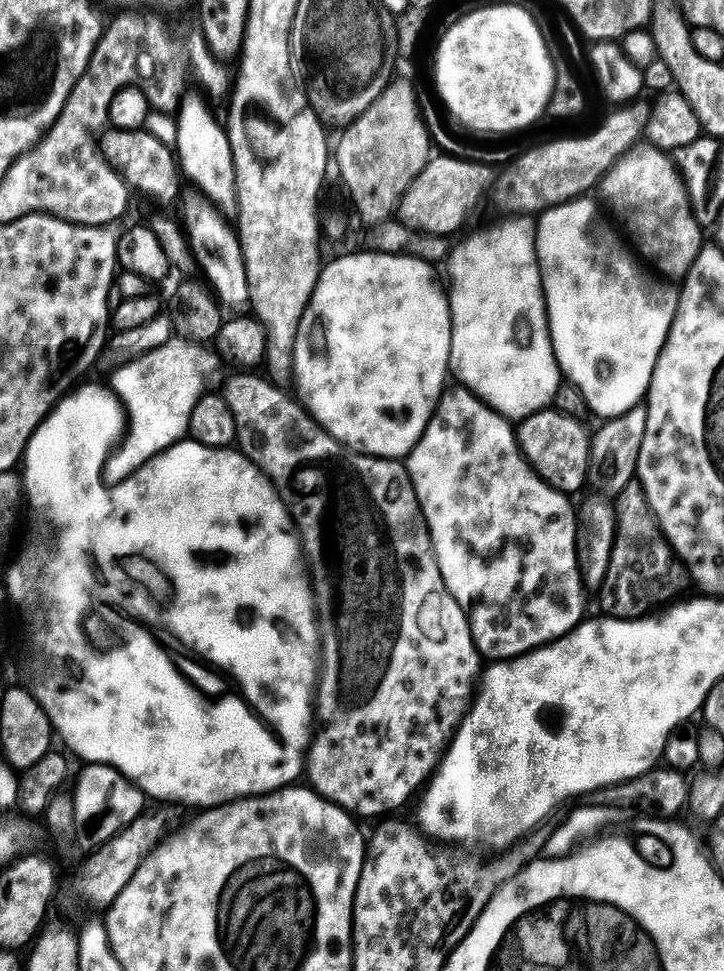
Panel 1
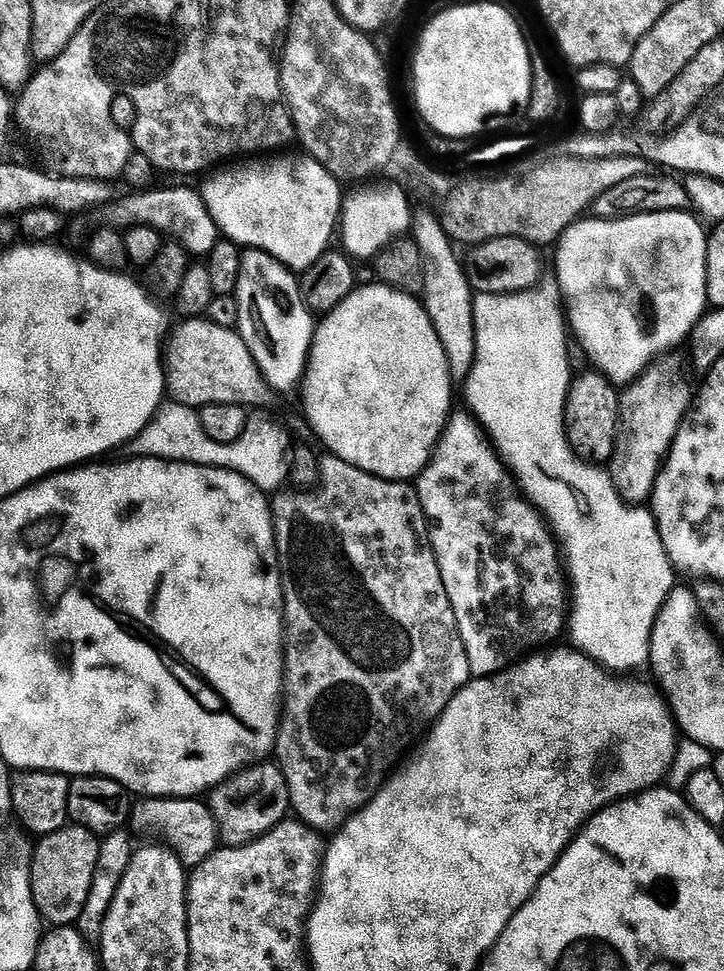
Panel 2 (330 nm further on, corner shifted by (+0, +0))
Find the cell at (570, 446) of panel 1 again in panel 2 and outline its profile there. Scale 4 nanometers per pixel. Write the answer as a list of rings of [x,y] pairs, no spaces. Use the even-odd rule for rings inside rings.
[[[591,370],[575,377],[568,386],[568,401],[564,407],[564,425],[568,427],[568,440],[581,456],[592,462],[611,461],[616,450],[616,438],[620,431],[620,392],[603,372]]]

